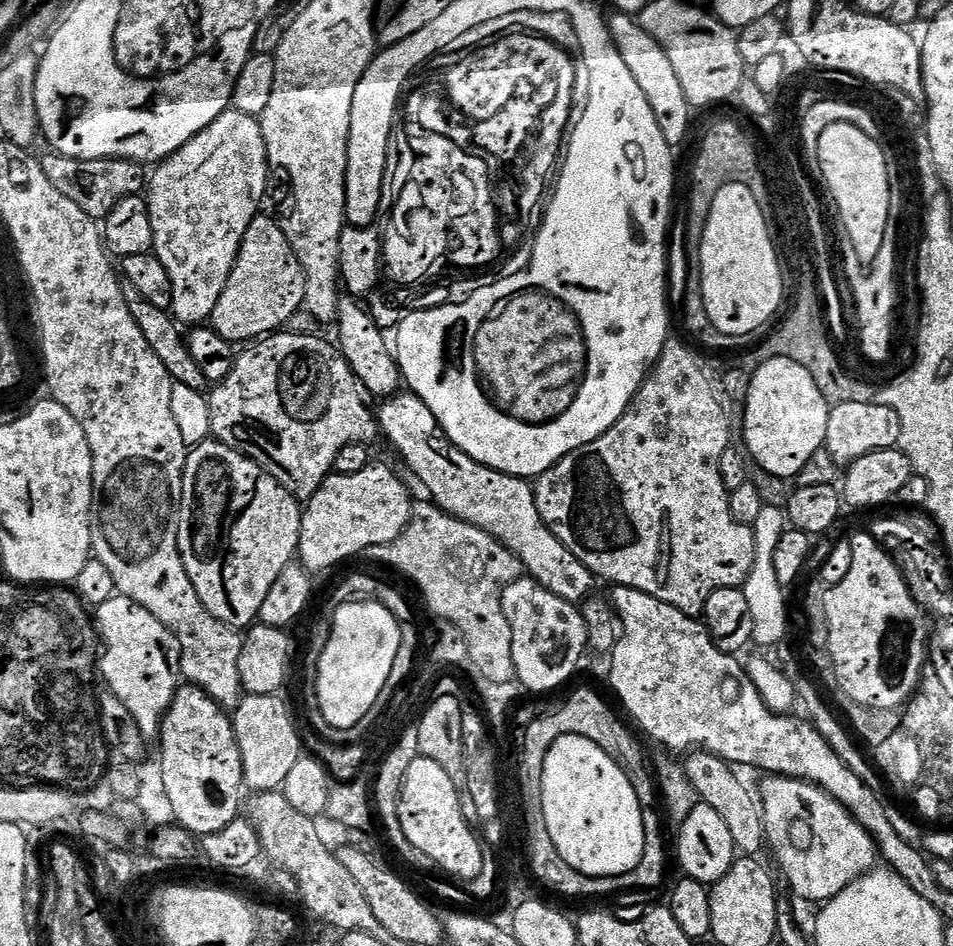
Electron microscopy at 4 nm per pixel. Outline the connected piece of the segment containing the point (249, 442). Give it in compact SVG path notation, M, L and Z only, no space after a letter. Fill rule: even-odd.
M280 330L275 334L266 335L255 346L245 347L243 349L245 352L240 352L235 357L229 376L211 389L213 392L212 397L208 400L208 424L212 427L211 435L215 439L222 441L223 444L230 446L234 450L238 450L238 454L250 458L258 466L262 466L262 470L266 470L266 474L270 474L278 483L286 486L286 490L290 490L292 496L301 502L306 502L323 486L325 480L328 479L330 473L335 469L336 459L342 449L351 444L367 445L369 443L368 440L378 436L378 420L374 415L373 409L372 412L368 409L368 404L364 401L366 396L362 391L362 385L335 343L330 342L330 344L327 344L326 341L319 340L316 336L299 336L296 332L288 331Z

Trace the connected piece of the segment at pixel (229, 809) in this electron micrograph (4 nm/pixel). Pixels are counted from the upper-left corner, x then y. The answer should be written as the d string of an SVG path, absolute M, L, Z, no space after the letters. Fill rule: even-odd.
M181 686L160 723L158 761L175 823L201 838L230 826L242 812L240 791L245 791L243 758L229 713L201 688Z

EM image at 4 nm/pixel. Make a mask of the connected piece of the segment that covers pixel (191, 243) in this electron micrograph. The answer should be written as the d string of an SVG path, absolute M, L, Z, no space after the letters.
M229 106L225 112L218 114L218 118L214 118L210 122L210 126L206 126L206 130L202 130L198 134L194 134L194 138L190 138L190 142L181 144L180 149L177 150L177 152L167 153L167 155L161 159L160 163L151 169L150 175L147 177L146 201L149 208L150 225L153 227L154 255L162 262L162 266L166 266L166 274L170 274L170 286L174 286L174 294L172 295L172 306L170 312L181 325L186 326L186 324L188 324L187 326L200 326L210 320L212 311L218 303L219 295L222 294L222 290L224 290L226 287L227 279L230 278L231 271L234 270L235 259L238 258L239 248L242 246L243 235L246 234L247 227L250 226L251 220L261 211L260 203L263 202L264 196L266 200L266 193L270 188L268 183L268 159L266 158L266 138L262 138L262 130L258 130L258 125L260 125L260 121L257 119L257 117L251 116L250 114L242 114L242 110L238 110L237 108Z

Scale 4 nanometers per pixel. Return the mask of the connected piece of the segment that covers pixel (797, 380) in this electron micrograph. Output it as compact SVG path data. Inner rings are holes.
M774 358L761 364L751 373L752 380L746 385L748 397L745 400L745 440L750 448L750 454L762 470L769 471L787 482L796 476L824 446L826 438L826 422L830 405L828 400L818 390L814 378L810 378L810 370L798 366L798 362L790 362L790 358Z

